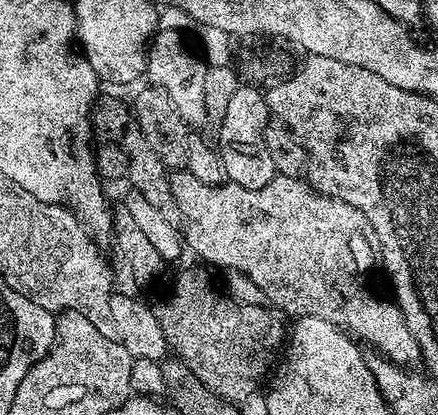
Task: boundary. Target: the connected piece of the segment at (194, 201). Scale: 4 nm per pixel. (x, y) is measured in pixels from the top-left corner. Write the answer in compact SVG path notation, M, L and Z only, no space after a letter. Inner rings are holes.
M188 169L174 170L169 180L171 193L175 193L175 201L179 201L184 246L188 250L190 247L202 259L202 264L210 263L205 264L210 268L226 267L226 272L245 275L259 285L259 289L267 293L269 303L286 316L319 317L344 329L362 344L374 343L377 346L374 348L392 363L417 365L422 362L417 339L411 329L407 329L407 321L396 302L389 297L380 299L369 288L369 274L379 263L379 244L371 221L367 221L359 209L329 195L318 195L304 182L286 175L274 174L263 189L243 189L228 181L212 186L191 177Z

